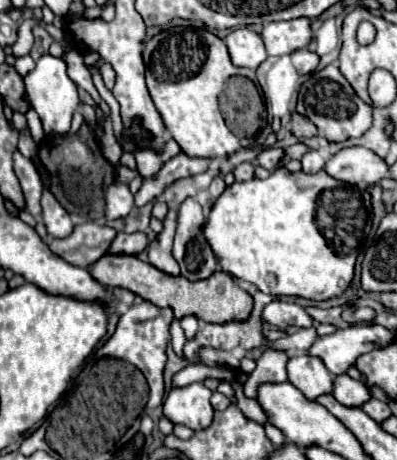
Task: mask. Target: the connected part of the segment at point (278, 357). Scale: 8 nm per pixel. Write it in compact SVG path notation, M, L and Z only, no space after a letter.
M265 349L263 355L257 359L255 371L249 375L249 379L243 387L243 395L249 399L255 399L257 387L261 383L283 383L283 381L287 381L287 371L285 371L287 361L289 361L289 355L285 351Z

